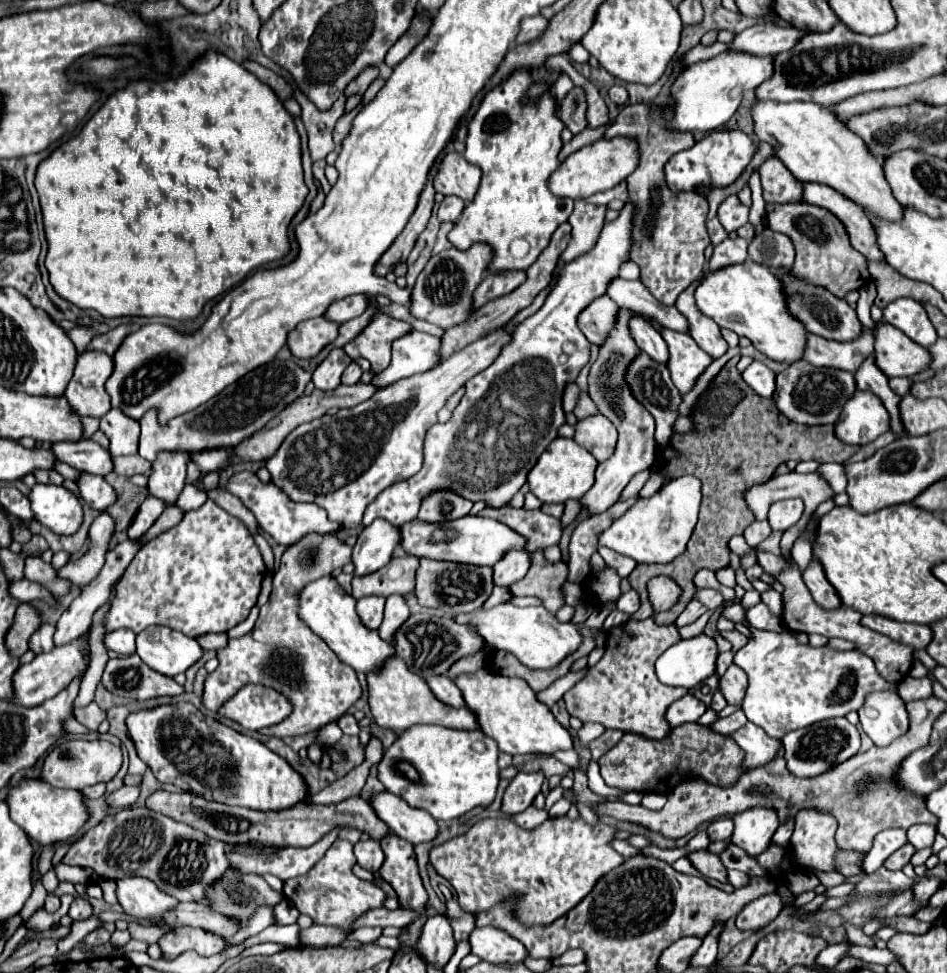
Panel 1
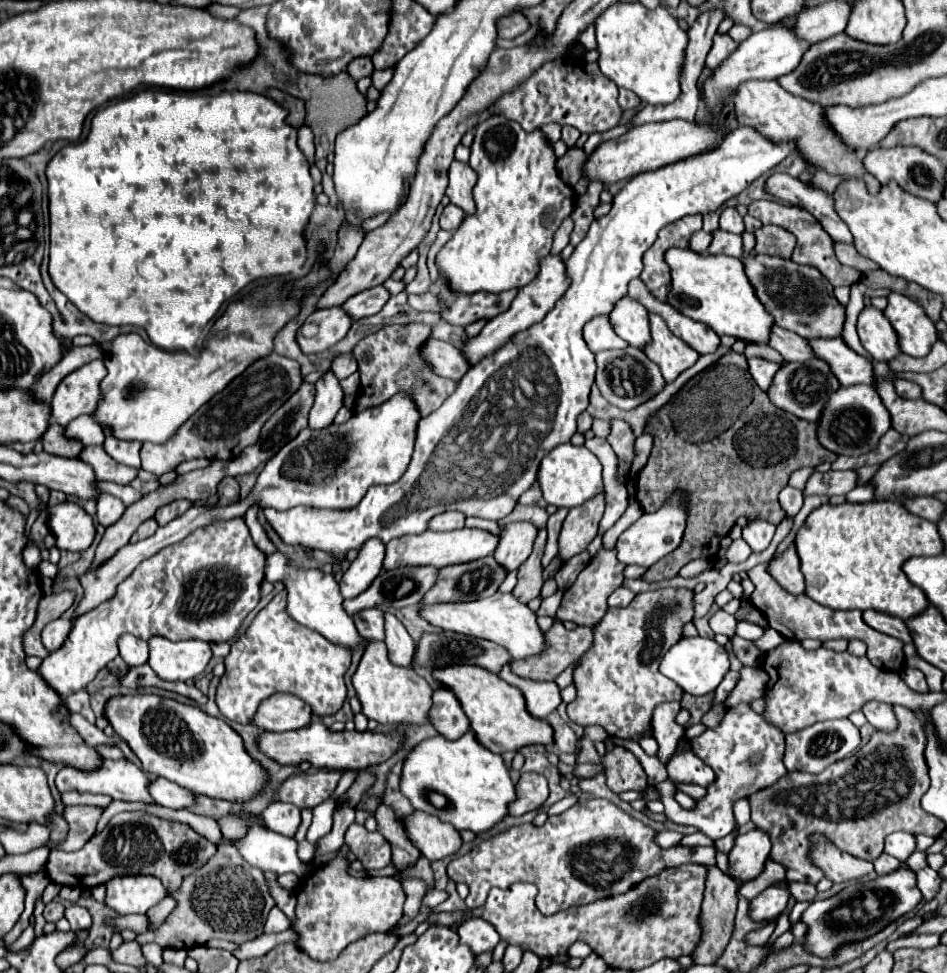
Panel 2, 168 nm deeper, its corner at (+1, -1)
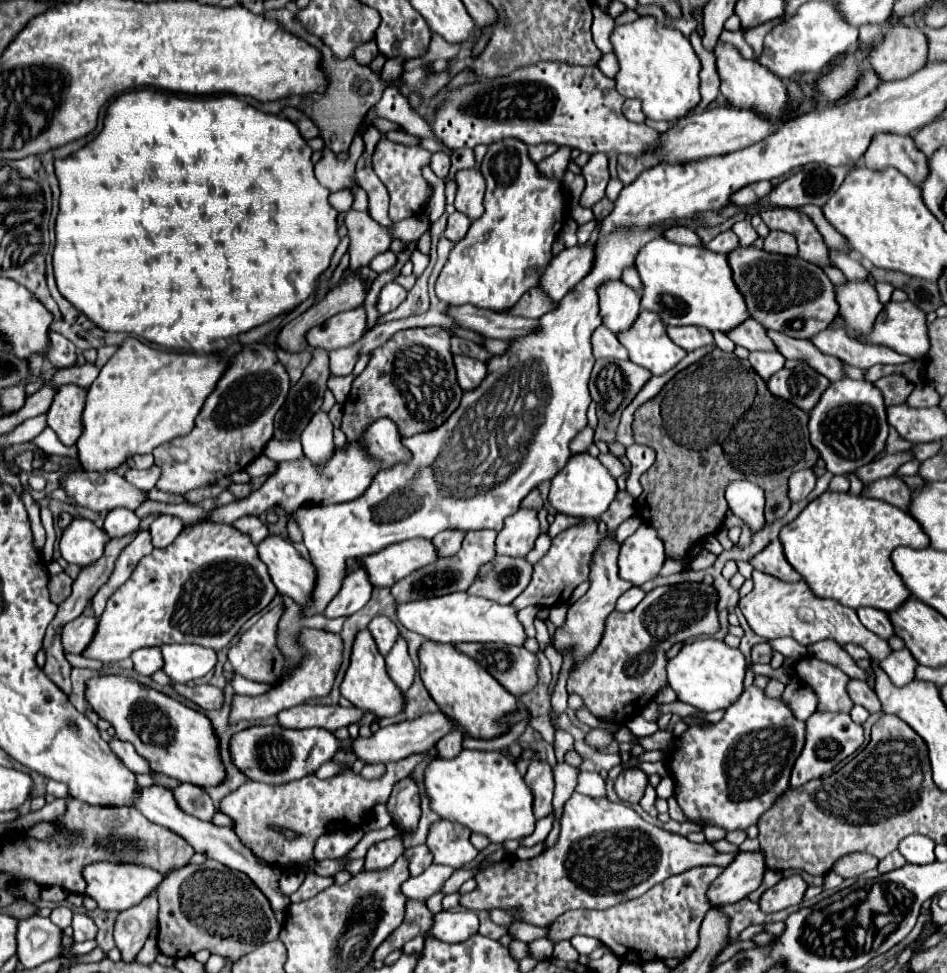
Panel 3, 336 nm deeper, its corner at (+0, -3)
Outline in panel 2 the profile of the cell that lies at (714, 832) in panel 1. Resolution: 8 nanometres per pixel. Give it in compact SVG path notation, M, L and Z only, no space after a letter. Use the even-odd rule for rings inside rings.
M738 704L734 708L728 708L722 724L718 728L706 730L698 738L692 738L690 746L692 752L704 764L708 764L716 774L714 782L706 788L706 796L696 800L696 806L692 810L686 810L674 800L676 788L670 782L662 782L656 788L662 794L662 802L666 806L664 812L668 820L676 824L696 826L712 840L728 836L736 828L736 818L732 808L734 802L740 798L738 794L752 794L766 786L772 786L788 772L782 762L784 748L786 748L784 734L776 726L770 726L770 722L766 722L762 714L756 714L748 704Z

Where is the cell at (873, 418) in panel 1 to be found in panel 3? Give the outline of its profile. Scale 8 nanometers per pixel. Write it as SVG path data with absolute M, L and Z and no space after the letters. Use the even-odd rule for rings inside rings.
M843 378L833 382L811 410L811 444L817 448L831 474L851 474L855 468L875 460L885 448L889 424L881 390L867 380Z

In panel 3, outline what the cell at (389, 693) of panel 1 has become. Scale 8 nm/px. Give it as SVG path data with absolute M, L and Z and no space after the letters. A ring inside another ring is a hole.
M361 630L355 638L353 652L351 652L351 664L349 664L349 670L347 670L343 684L341 684L341 696L351 700L359 710L369 712L377 718L389 718L389 716L397 716L403 712L405 694L389 678L387 668L385 668L385 660L381 656L381 652L377 650L377 644L375 644L373 636L369 634L369 630Z

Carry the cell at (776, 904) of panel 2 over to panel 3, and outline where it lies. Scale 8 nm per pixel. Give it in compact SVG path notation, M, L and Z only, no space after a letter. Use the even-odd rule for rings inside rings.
M801 876L783 878L779 884L775 884L773 888L769 888L759 898L759 908L765 914L771 914L771 912L785 910L785 908L789 908L793 904L801 904L805 890L807 890L807 884L803 882Z

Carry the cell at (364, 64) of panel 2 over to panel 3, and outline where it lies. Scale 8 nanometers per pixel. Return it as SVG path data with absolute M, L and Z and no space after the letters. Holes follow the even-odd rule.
M367 42L367 44L359 46L359 48L353 52L355 60L359 60L359 64L363 64L363 66L369 66L371 60L373 60L377 54L379 54L379 50L377 50L375 42Z

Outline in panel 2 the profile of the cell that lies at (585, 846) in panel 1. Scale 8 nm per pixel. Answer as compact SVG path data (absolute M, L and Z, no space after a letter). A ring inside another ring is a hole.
M590 798L574 804L560 816L548 818L540 828L522 824L482 842L472 848L470 854L452 860L448 864L448 876L454 882L466 882L470 886L466 898L468 908L484 906L488 890L494 886L508 888L514 882L532 882L538 888L536 908L544 916L552 916L572 906L622 894L630 890L630 886L636 886L636 882L642 882L642 878L650 878L668 868L690 862L716 866L714 848L674 846L664 850L654 838L654 828L632 818L614 802Z

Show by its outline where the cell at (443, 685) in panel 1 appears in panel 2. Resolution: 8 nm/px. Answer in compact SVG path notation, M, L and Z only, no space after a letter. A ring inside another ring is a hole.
M438 688L432 696L430 724L444 736L458 740L468 730L468 718L460 708L460 702L446 688Z

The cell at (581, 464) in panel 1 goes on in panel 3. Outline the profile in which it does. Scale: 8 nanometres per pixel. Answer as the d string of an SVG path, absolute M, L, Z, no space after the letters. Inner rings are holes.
M587 452L573 454L567 464L553 476L551 490L549 490L549 504L569 516L577 518L599 518L611 504L611 500L617 494L617 482L609 476L609 472L603 468L603 464L593 458Z

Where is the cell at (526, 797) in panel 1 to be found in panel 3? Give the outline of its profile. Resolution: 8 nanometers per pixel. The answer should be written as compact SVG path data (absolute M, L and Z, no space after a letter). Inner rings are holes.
M531 760L529 770L525 774L525 784L533 792L533 814L543 818L551 812L553 800L553 772L545 760Z

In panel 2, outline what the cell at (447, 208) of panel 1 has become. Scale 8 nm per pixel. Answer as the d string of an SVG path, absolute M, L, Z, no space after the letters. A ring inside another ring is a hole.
M448 204L448 206L444 208L442 216L440 216L440 226L442 226L442 230L456 232L456 230L458 230L458 226L462 224L464 216L466 216L466 214L464 214L464 212L462 212L458 206L454 206L454 204Z

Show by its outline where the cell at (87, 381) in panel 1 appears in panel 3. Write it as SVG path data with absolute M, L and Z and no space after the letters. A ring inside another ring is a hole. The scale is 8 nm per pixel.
M77 384L59 386L53 404L47 412L47 424L67 446L75 444L81 432L81 412L85 408L87 388Z

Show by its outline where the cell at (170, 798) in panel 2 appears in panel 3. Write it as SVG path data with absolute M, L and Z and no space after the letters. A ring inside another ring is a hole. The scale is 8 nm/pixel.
M179 784L173 790L173 796L175 796L177 806L183 812L187 812L187 814L191 814L199 820L211 822L217 812L211 798L209 798L209 794L203 788L197 788L197 786L191 786L191 784Z

